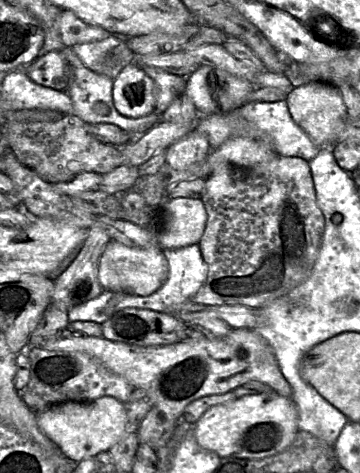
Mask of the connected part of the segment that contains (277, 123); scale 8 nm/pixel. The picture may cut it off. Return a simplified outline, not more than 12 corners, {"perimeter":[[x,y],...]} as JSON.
{"perimeter":[[286,99],[244,104],[248,136],[310,161],[320,151]]}

